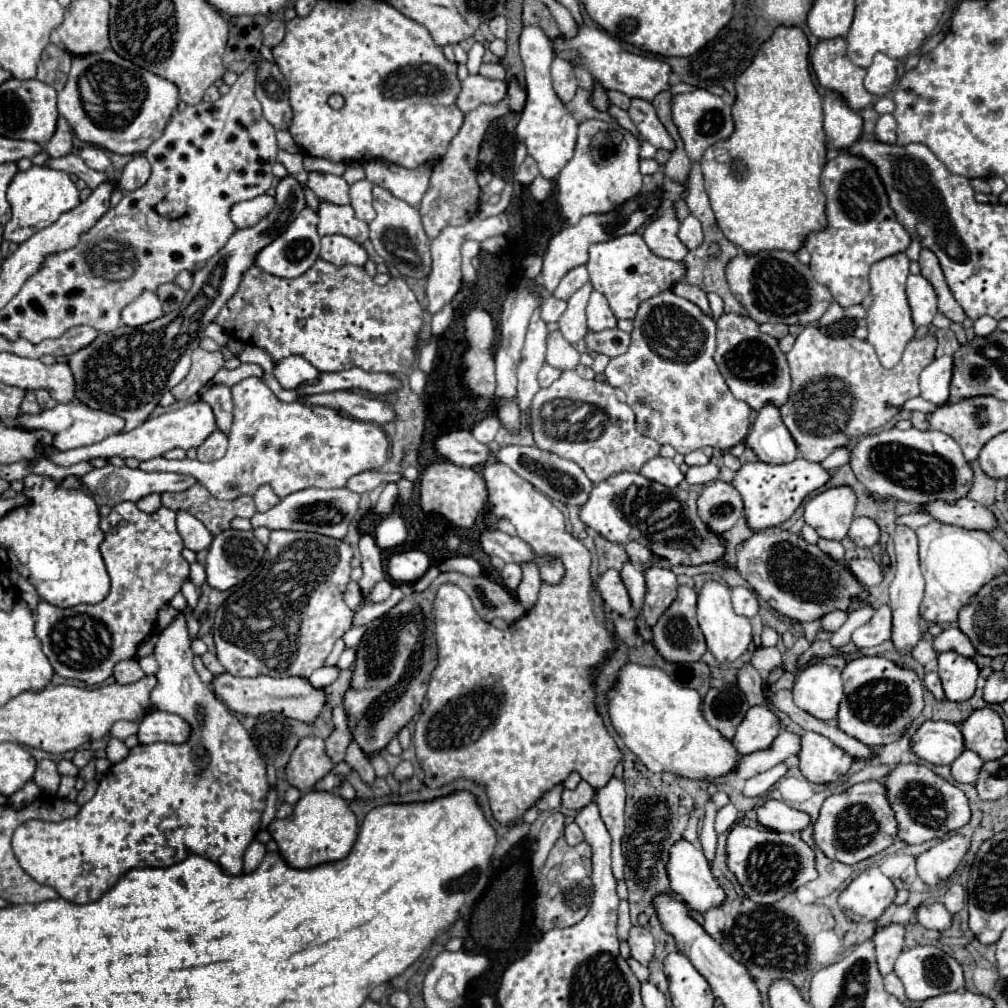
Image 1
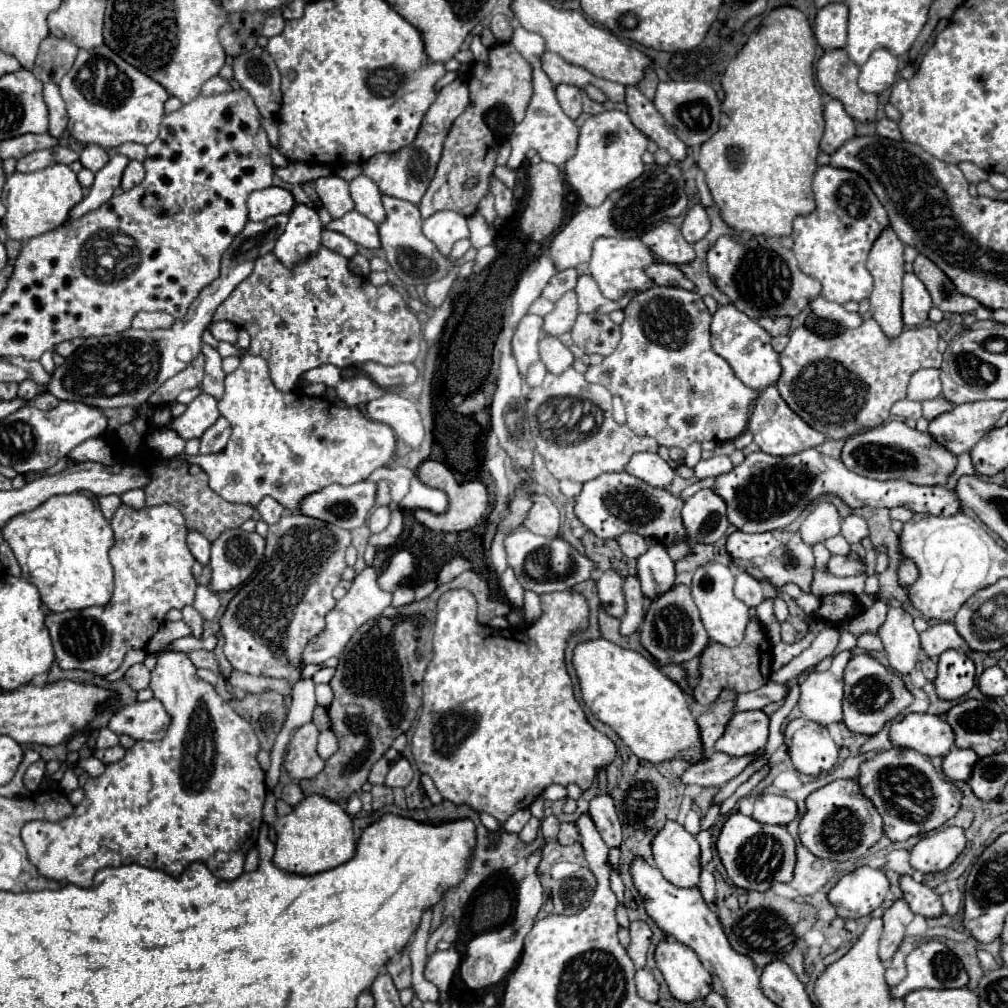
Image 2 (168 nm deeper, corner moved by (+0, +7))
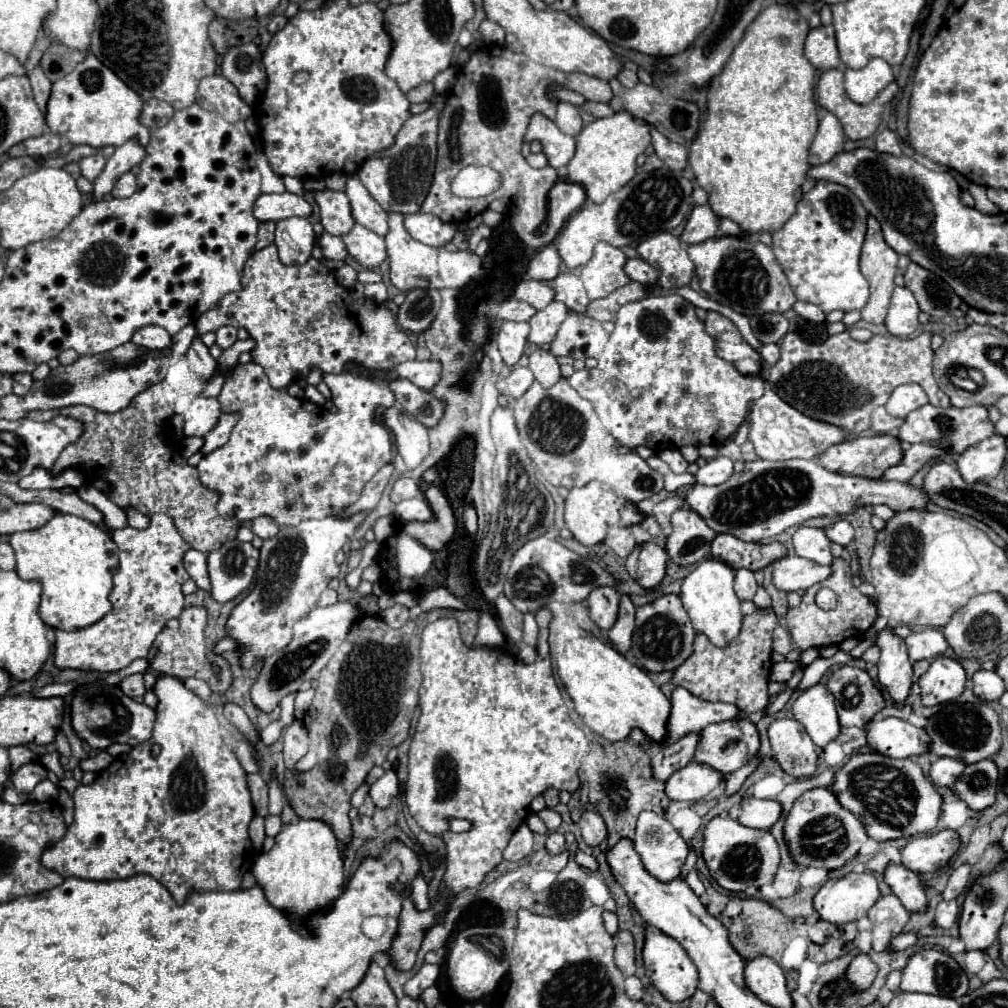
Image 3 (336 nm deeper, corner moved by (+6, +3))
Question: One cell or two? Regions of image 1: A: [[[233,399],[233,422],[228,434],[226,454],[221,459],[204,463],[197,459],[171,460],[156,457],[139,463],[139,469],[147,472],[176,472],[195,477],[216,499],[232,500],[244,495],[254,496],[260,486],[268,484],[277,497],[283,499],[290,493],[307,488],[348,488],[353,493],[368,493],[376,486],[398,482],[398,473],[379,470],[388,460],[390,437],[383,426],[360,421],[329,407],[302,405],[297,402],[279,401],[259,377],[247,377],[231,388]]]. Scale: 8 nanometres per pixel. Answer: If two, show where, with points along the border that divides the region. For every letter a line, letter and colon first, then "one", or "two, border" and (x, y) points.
A: two, border (378, 470), (367, 469), (358, 472), (346, 482), (346, 487)

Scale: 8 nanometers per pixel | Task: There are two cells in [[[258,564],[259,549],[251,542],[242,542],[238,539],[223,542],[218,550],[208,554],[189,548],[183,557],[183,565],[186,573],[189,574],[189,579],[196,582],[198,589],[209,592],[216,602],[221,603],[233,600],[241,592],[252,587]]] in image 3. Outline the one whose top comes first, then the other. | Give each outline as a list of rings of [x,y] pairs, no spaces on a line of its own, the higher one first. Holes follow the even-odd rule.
[[[238,539],[223,542],[218,550],[207,554],[207,570],[211,582],[209,594],[216,602],[224,603],[233,600],[241,592],[252,587],[258,564],[259,549],[255,548],[251,542],[242,542]]]
[[[189,548],[184,554],[183,565],[186,573],[189,574],[189,579],[196,582],[198,589],[207,592],[211,589],[209,572],[207,570],[207,554],[195,548]]]

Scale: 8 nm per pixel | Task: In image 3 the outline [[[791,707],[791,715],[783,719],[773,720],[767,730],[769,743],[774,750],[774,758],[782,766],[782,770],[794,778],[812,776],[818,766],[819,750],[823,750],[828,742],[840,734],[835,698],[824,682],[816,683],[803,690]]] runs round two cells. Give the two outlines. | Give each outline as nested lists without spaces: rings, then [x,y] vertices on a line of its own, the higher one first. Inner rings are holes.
[[[824,682],[810,686],[799,695],[790,714],[804,725],[818,750],[823,750],[841,732],[834,695]]]
[[[793,716],[773,720],[767,730],[774,758],[782,770],[794,778],[812,776],[818,766],[819,750],[808,736],[804,725]]]

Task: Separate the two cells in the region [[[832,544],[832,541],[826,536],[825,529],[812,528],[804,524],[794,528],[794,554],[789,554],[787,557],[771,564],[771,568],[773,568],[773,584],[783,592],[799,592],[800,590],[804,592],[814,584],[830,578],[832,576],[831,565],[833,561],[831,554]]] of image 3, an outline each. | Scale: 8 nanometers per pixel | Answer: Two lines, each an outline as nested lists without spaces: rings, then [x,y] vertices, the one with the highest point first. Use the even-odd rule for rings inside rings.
[[[799,525],[794,528],[794,554],[816,562],[816,564],[832,565],[832,541],[826,536],[825,529]]]
[[[789,554],[771,564],[773,584],[783,592],[806,591],[808,588],[823,582],[832,576],[831,565],[816,564],[806,558]]]

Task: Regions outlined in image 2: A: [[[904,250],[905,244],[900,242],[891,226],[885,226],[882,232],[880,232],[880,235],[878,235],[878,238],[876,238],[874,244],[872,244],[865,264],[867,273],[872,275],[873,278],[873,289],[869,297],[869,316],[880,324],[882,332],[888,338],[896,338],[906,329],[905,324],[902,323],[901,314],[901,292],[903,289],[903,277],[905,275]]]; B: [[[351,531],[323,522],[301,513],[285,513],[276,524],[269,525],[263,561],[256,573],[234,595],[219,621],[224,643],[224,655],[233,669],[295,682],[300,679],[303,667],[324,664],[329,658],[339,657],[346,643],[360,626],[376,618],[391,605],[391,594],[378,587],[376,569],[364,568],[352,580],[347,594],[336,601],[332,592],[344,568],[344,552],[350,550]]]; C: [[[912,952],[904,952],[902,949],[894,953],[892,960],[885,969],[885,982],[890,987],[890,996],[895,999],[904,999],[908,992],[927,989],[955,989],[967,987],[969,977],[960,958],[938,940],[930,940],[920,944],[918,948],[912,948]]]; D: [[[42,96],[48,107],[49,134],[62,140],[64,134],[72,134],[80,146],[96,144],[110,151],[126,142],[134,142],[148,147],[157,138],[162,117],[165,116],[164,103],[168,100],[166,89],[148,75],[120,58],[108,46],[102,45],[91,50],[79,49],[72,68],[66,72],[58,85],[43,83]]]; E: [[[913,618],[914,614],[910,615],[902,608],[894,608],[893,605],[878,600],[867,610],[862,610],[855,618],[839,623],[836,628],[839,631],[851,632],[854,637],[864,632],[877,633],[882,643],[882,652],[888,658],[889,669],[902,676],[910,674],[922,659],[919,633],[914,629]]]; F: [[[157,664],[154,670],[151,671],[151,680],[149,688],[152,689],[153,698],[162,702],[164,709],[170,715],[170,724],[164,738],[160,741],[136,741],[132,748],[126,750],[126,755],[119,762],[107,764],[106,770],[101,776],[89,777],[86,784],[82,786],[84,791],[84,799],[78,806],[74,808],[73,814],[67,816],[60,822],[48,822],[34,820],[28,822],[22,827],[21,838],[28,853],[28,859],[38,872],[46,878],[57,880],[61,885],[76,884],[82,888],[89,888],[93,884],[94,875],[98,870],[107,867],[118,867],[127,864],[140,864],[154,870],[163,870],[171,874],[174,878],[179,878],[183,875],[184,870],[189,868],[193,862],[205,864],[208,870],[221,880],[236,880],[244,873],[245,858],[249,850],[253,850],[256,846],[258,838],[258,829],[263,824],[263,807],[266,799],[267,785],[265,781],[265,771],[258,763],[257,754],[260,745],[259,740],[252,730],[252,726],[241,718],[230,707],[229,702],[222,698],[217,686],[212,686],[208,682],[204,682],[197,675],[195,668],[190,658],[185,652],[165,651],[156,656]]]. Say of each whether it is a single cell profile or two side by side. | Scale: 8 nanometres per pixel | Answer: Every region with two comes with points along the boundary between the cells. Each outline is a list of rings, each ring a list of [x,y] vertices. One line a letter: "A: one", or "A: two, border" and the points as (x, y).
A: one
B: two, border (336, 601), (324, 616), (325, 623), (323, 628), (304, 646), (299, 656), (303, 666)
C: two, border (906, 952), (904, 955), (906, 974), (898, 983), (890, 987)
D: two, border (57, 85), (67, 114), (67, 131)
E: two, border (890, 605), (884, 619), (877, 632)
F: one

